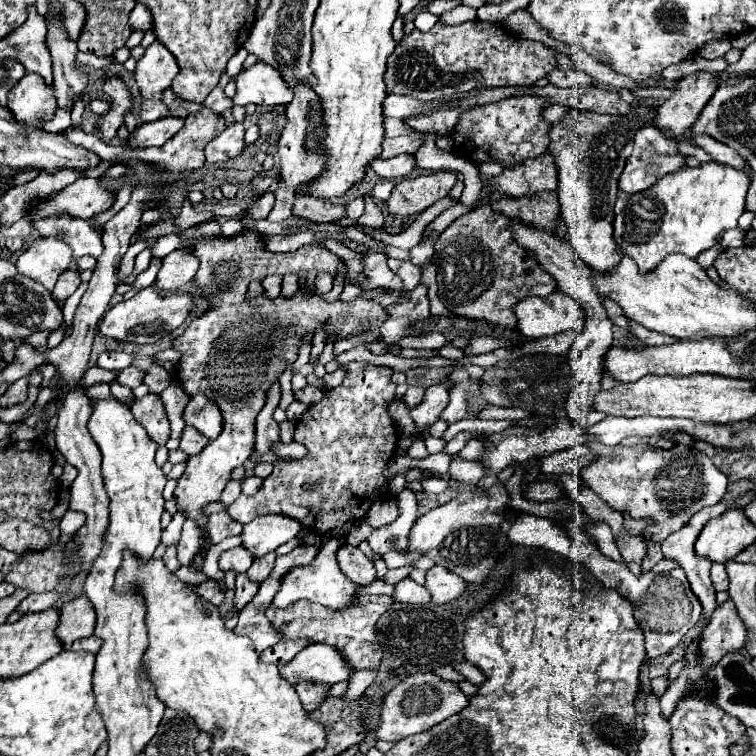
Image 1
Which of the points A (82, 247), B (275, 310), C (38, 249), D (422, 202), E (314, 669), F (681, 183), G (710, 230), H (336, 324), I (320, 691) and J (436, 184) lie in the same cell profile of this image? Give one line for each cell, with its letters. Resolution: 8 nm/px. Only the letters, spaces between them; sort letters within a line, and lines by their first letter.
A
B H
C
D J
E
F G
I

